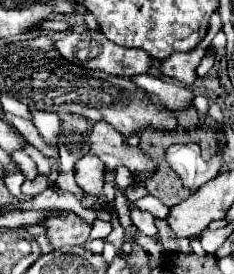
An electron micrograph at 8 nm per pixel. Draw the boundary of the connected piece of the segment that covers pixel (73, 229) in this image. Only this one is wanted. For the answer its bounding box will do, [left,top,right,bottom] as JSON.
[41,210,91,248]

